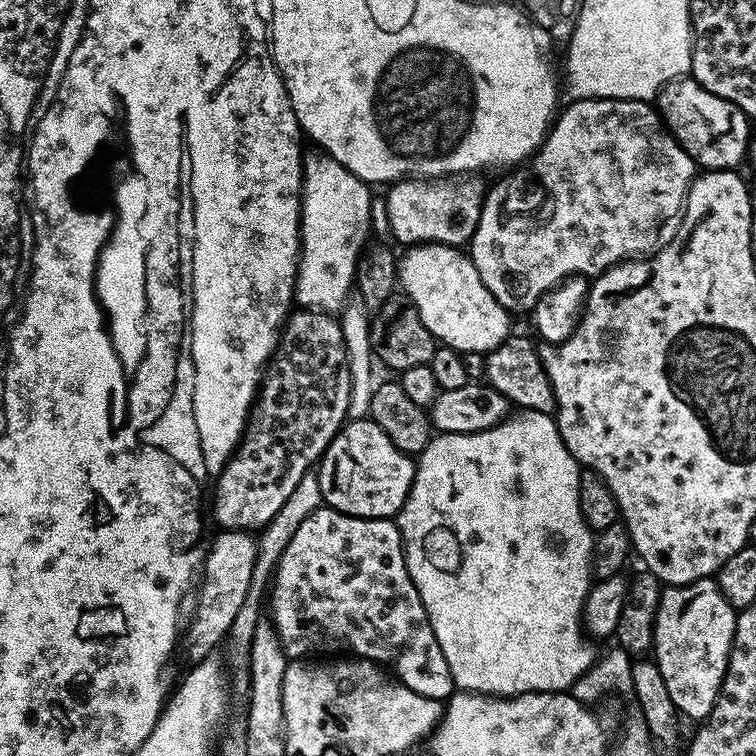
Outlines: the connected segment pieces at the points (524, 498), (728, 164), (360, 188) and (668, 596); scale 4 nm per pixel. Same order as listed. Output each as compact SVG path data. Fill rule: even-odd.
M524 410L519 414L509 415L507 420L490 430L470 434L436 434L424 451L419 453L415 465L416 476L412 479L412 488L408 491L406 502L400 507L394 523L400 530L401 540L404 541L404 564L408 567L410 578L426 606L434 638L438 638L438 646L442 646L442 654L446 654L446 666L450 666L453 685L457 689L478 692L485 696L521 696L527 692L569 691L576 680L586 675L598 659L598 652L588 648L589 641L582 627L584 603L588 597L588 589L594 583L594 533L582 518L582 510L578 506L581 465L576 463L570 450L566 450L555 419L541 412Z
M681 78L665 84L654 104L660 113L660 119L668 127L668 133L701 169L713 172L723 168L736 170L741 167L739 164L745 163L750 139L750 116L734 106L734 102L726 102L726 98L710 94L710 90L702 87L697 80Z
M312 150L304 156L304 185L300 191L300 258L296 261L295 303L301 309L336 314L344 307L356 282L356 263L369 243L373 189L327 152Z
M712 578L696 580L693 584L681 584L661 595L654 622L652 652L662 678L666 678L666 691L670 693L681 717L689 716L695 722L702 722L710 714L726 674L737 615L737 609L721 594L719 583Z

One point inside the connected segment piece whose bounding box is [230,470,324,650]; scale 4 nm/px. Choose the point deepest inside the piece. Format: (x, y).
(307, 496)

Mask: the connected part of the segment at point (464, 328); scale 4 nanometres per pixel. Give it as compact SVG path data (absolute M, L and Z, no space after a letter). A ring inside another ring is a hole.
M417 244L405 252L408 253L401 255L398 260L399 287L418 310L422 322L426 322L426 330L430 330L430 334L443 347L452 348L461 354L470 351L487 354L494 351L510 335L513 331L513 317L498 302L498 298L494 298L494 294L486 290L467 251L451 244Z

